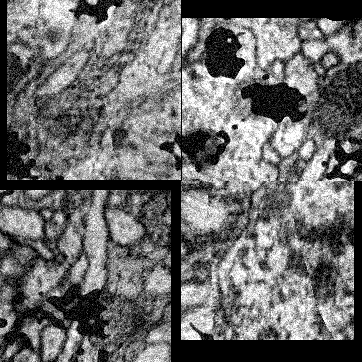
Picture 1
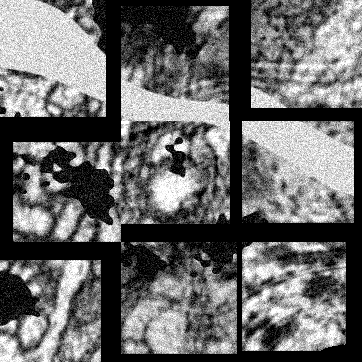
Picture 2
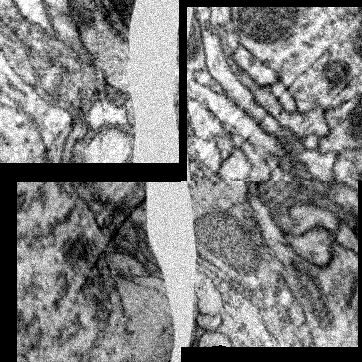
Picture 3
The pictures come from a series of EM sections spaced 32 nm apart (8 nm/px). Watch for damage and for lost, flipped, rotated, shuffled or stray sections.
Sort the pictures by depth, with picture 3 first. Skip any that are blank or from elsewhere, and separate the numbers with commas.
3, 2, 1

